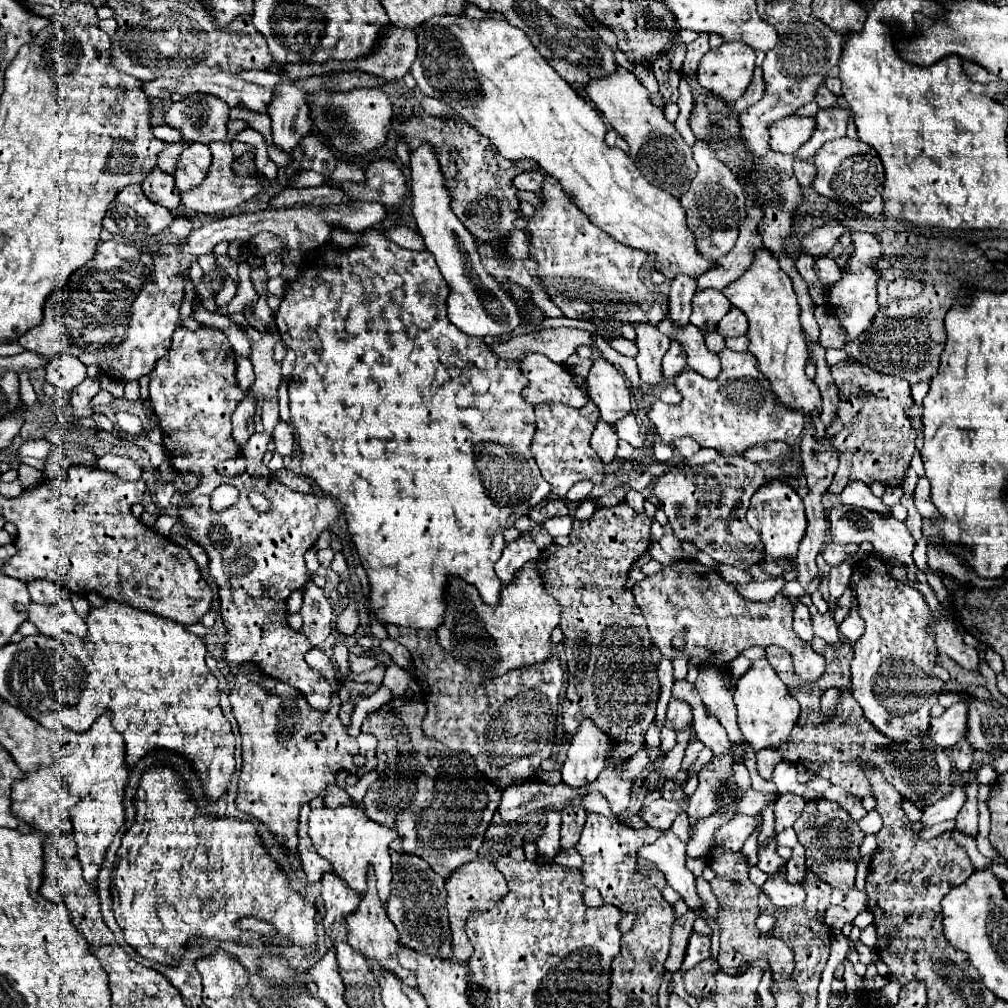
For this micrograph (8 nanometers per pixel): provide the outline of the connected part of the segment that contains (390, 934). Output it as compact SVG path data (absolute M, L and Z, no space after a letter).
M369 873L369 893L361 899L361 905L359 909L347 917L347 927L349 927L349 937L347 937L347 943L357 949L359 953L363 953L365 959L369 961L375 961L379 967L383 967L385 971L391 971L393 975L401 977L405 985L409 987L417 987L415 983L415 977L411 973L405 973L405 969L399 965L397 961L397 953L399 953L399 933L395 929L395 925L389 921L387 913L385 913L385 907L381 905L379 897L377 897L377 889L375 889L375 875Z

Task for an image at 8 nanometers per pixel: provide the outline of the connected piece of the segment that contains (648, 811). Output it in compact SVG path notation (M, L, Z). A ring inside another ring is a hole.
M659 799L659 801L647 801L637 813L649 827L669 829L673 819L679 815L679 809L681 809L681 803Z

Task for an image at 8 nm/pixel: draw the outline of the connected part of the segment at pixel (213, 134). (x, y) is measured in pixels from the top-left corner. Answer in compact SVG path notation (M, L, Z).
M199 93L191 97L173 103L171 109L165 111L165 123L181 133L181 141L185 145L191 143L209 145L213 141L225 139L229 107L223 101L217 101L217 97Z

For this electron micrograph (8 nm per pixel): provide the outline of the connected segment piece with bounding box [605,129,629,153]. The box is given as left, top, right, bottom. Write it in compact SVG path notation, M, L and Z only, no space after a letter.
M609 129L609 131L607 131L605 141L607 141L607 145L609 145L609 147L619 147L619 149L623 149L625 153L629 151L629 145L625 145L623 137L621 137L621 135L619 135L615 129Z

